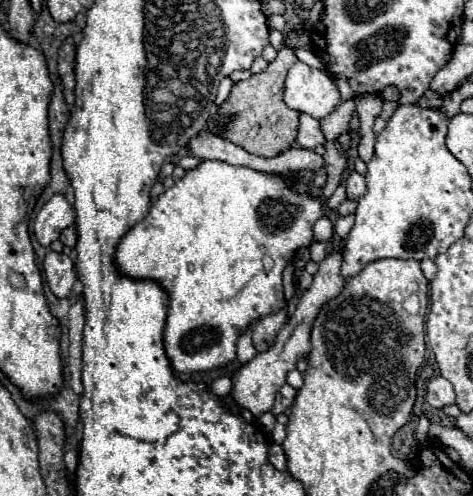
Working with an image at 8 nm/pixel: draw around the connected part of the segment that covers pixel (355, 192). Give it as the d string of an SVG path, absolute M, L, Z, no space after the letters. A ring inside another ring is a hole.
M352 171L346 179L346 193L348 193L348 199L360 199L364 193L366 193L366 179Z

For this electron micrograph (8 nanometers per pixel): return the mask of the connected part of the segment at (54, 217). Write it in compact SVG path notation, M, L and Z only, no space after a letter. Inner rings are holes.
M54 195L36 215L34 221L34 235L40 241L40 245L48 247L52 241L56 241L68 225L74 223L74 209L66 201L64 195Z

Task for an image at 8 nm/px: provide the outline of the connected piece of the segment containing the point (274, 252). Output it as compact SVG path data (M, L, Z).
M202 161L198 167L186 171L182 179L176 181L174 187L166 189L150 207L150 213L134 225L120 241L116 249L116 263L120 273L134 277L134 279L154 279L158 281L170 295L170 309L164 329L164 347L168 353L168 359L172 361L172 367L176 373L198 373L198 371L212 371L216 367L222 367L236 359L236 341L238 337L248 329L248 325L260 317L266 317L270 313L280 311L286 305L284 299L284 287L282 287L282 271L292 263L296 257L296 251L300 247L308 247L314 241L312 227L314 223L326 213L324 203L318 197L312 197L310 193L298 193L294 187L296 179L280 173L262 173L254 171L250 167L234 167L224 161Z

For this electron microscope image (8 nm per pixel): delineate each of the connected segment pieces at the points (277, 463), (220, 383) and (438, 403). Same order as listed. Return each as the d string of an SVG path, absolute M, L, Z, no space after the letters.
M274 443L274 445L270 447L268 459L270 459L270 463L272 463L276 469L280 469L280 471L286 469L286 453L284 453L284 449L282 449L280 445Z
M222 375L222 377L218 377L216 381L212 381L212 391L216 393L216 395L220 395L220 397L224 397L224 395L228 395L230 391L232 391L232 379L228 377L228 375Z
M432 377L428 383L428 393L426 393L426 401L434 407L434 409L442 409L446 405L452 405L456 401L454 395L454 387L450 385L448 379L444 377Z

